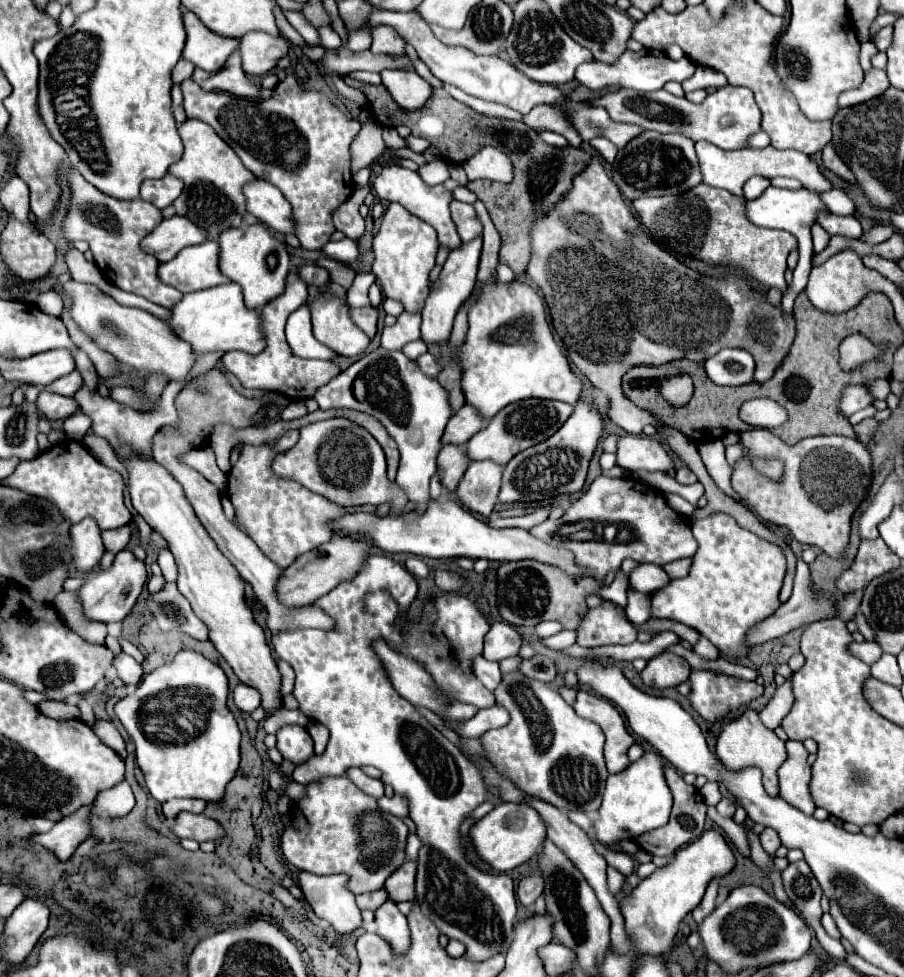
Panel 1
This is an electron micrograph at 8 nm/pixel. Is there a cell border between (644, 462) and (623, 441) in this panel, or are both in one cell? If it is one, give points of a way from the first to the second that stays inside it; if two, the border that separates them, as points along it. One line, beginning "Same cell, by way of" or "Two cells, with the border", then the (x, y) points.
Same cell, by way of (637, 448)

